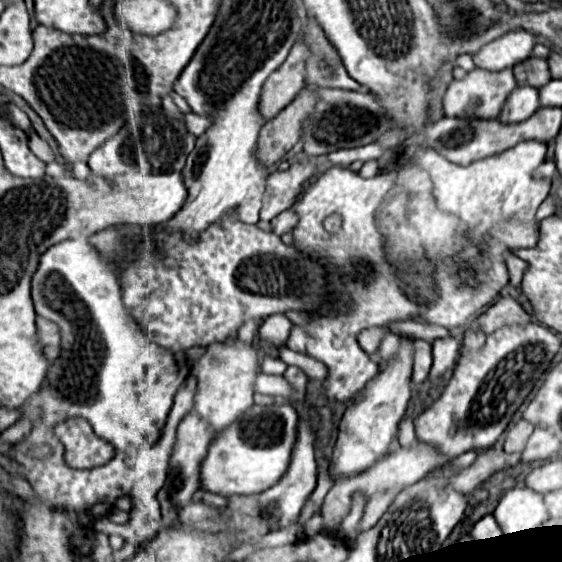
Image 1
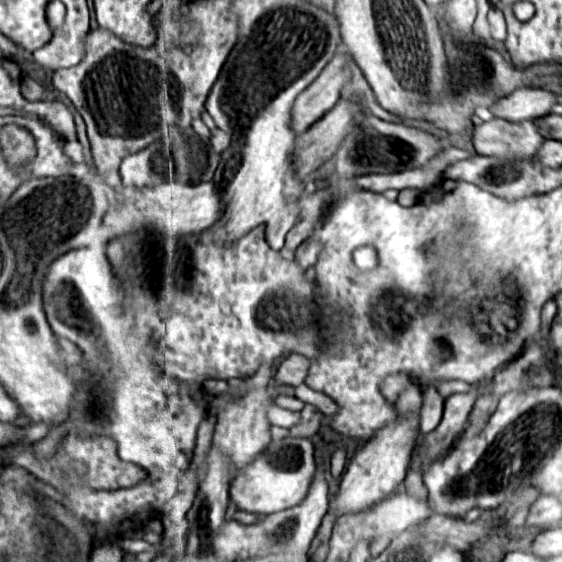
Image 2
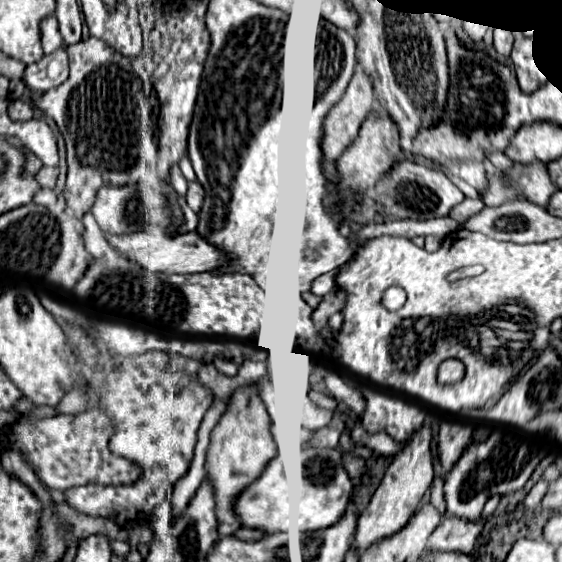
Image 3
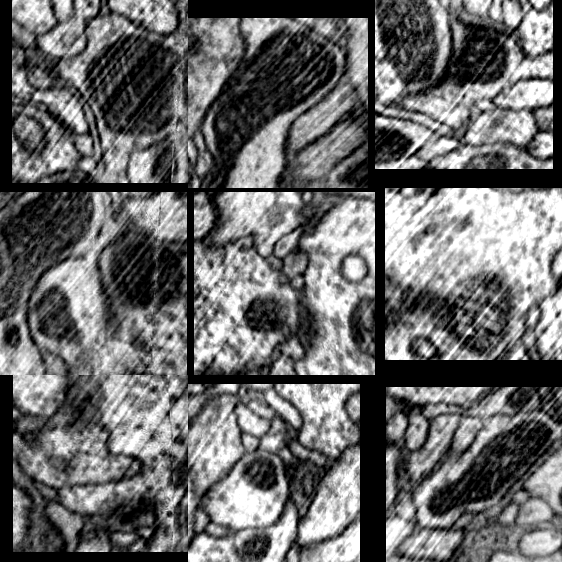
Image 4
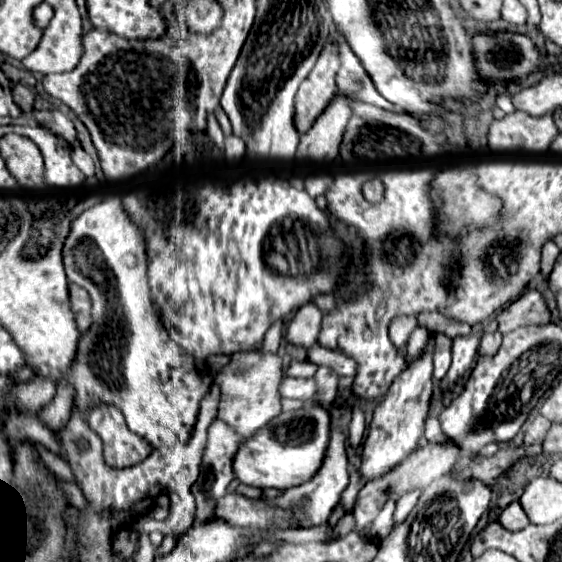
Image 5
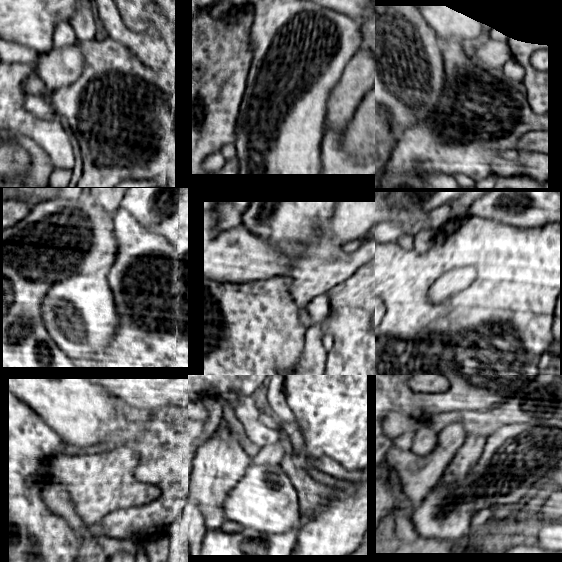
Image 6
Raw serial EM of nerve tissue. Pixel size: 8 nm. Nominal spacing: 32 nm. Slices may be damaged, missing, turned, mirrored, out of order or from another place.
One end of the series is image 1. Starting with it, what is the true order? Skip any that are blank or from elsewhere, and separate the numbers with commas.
1, 5, 2, 4, 3, 6

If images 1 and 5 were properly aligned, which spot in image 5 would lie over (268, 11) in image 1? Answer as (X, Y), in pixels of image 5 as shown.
(299, 14)

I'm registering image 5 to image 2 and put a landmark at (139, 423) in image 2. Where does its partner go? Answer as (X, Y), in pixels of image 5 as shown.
(144, 392)

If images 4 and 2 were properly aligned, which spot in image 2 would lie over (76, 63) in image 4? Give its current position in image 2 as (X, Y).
(70, 75)

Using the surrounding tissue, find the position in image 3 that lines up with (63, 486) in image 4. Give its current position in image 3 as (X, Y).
(64, 485)

